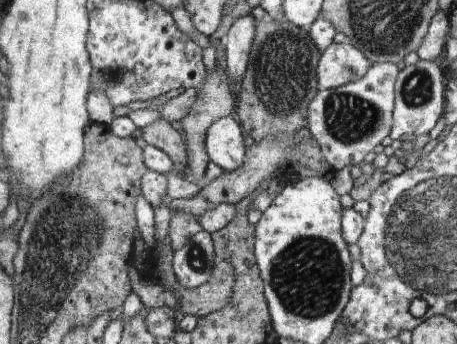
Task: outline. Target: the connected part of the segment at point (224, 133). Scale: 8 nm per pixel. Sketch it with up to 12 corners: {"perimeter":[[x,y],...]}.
{"perimeter":[[235,115],[216,120],[207,130],[211,162],[236,170],[247,148]]}

